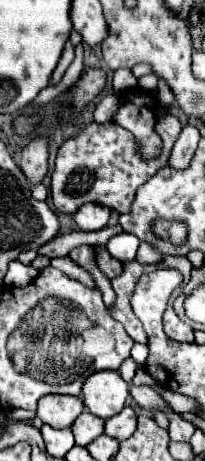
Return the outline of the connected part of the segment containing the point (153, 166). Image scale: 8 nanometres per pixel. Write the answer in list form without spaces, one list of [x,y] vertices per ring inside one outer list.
[[[166,114],[158,124],[158,136],[162,138],[162,154],[154,160],[142,160],[138,152],[138,142],[122,126],[114,122],[88,124],[86,130],[66,140],[56,152],[56,168],[50,184],[54,206],[62,214],[74,214],[86,202],[108,206],[110,210],[116,210],[120,214],[130,212],[138,186],[142,186],[146,180],[150,180],[150,176],[154,176],[160,168],[166,166],[172,144],[176,142],[180,130],[180,120],[172,114]]]

